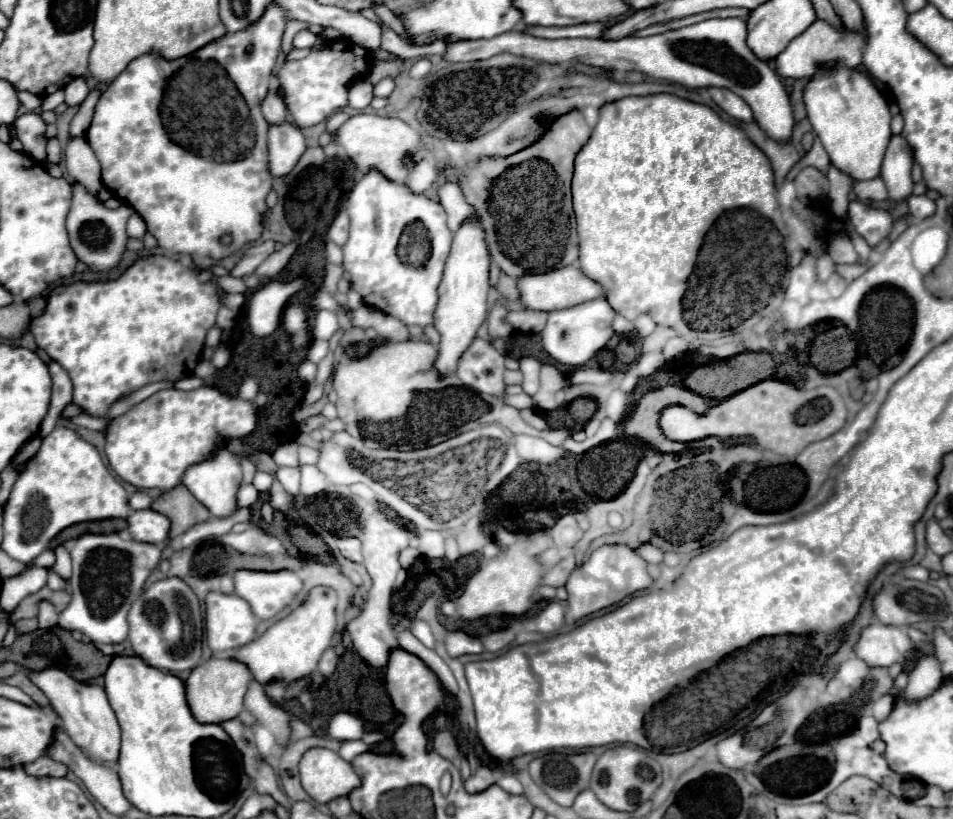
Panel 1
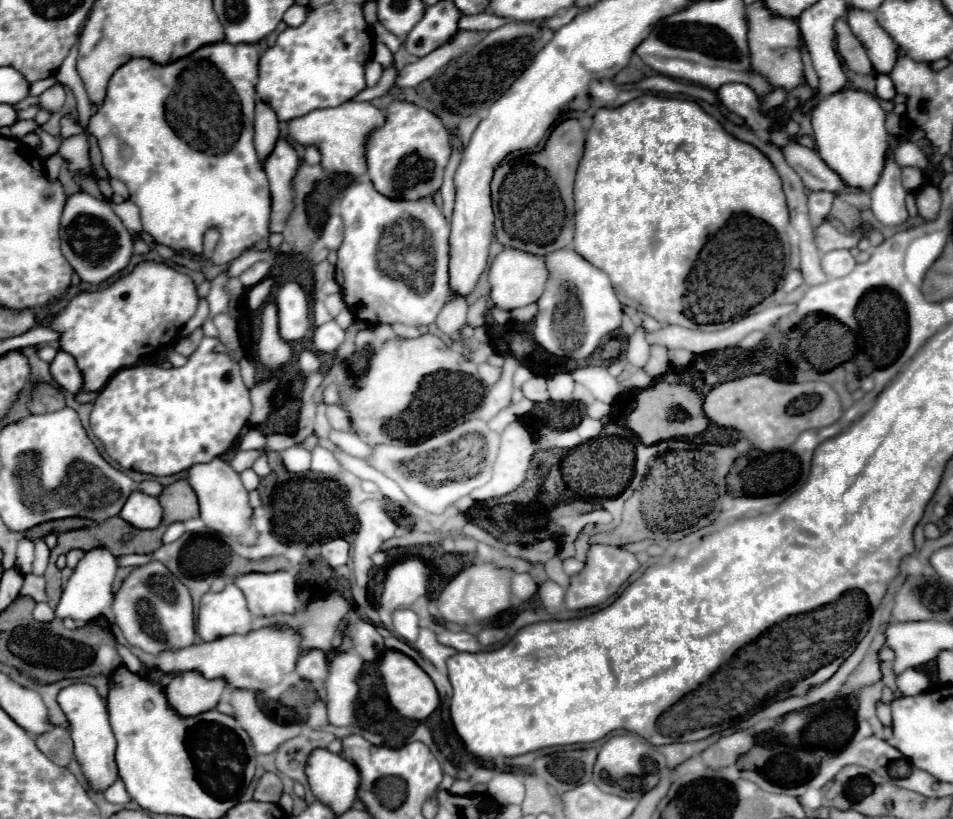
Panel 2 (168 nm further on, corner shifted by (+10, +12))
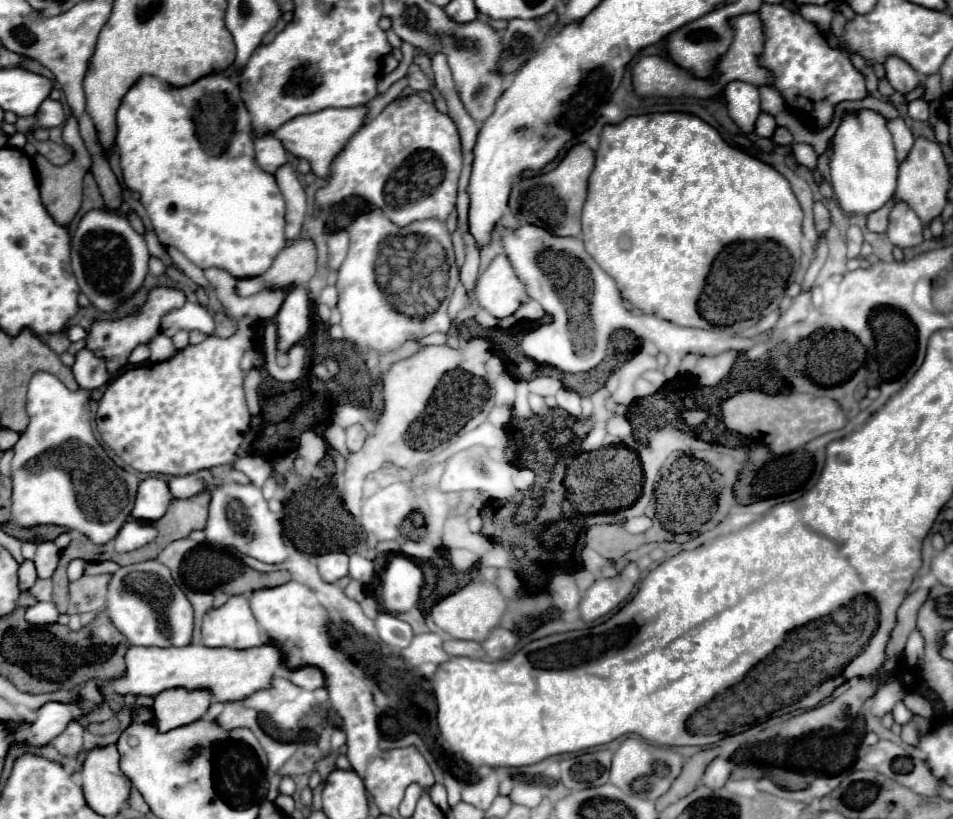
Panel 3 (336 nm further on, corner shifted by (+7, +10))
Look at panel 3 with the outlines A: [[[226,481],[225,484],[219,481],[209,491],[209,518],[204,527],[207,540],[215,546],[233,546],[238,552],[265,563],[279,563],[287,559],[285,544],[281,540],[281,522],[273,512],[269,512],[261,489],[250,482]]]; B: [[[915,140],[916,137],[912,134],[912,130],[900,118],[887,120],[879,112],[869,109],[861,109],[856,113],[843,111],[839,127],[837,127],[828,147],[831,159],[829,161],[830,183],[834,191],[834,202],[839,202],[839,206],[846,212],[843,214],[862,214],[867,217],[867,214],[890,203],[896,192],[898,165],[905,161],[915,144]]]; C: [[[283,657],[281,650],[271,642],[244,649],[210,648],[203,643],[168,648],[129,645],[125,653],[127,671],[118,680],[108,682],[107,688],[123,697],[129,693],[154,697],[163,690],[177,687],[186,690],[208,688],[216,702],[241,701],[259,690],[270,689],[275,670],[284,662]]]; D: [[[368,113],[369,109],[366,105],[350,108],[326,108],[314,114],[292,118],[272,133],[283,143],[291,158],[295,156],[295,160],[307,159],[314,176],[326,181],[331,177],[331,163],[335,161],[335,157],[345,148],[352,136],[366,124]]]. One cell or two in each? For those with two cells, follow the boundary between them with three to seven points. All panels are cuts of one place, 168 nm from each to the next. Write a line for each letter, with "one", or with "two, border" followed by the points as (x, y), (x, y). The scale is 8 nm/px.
A: one
B: two, border (888, 120), (886, 125), (898, 164)
C: one
D: one

